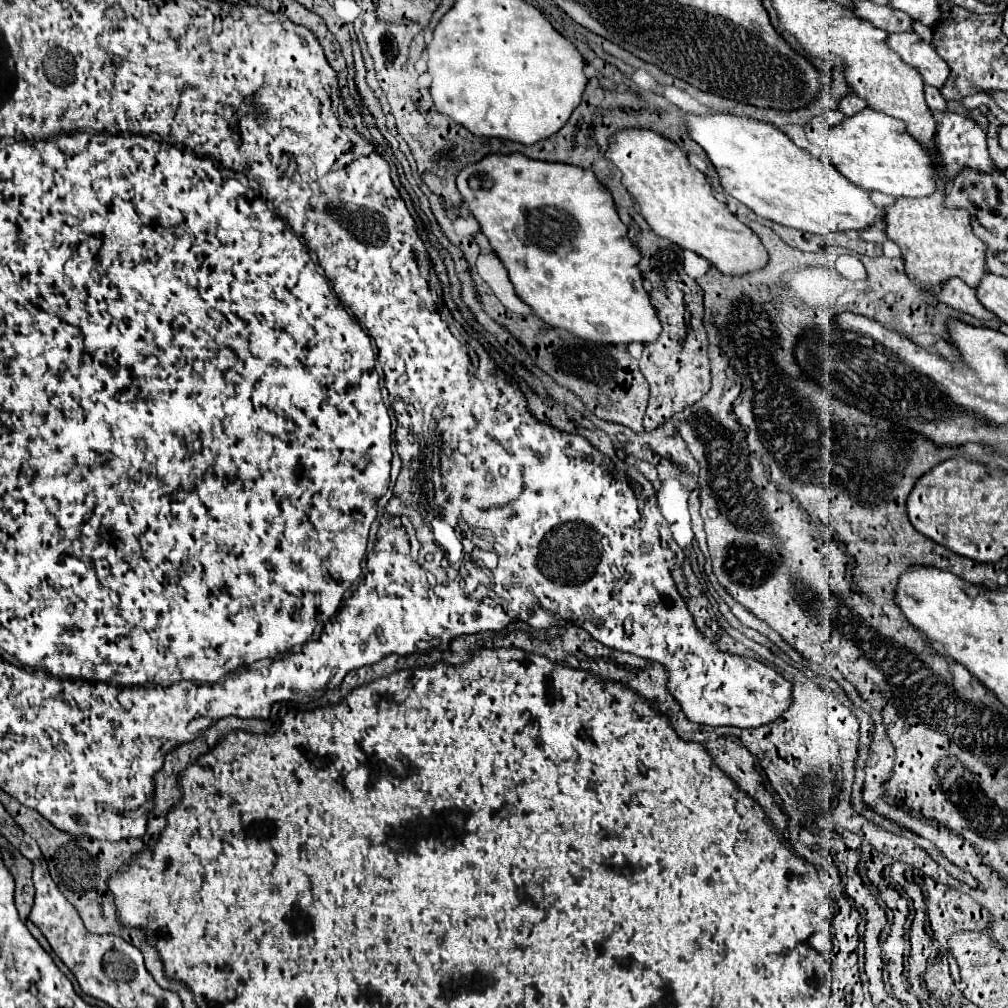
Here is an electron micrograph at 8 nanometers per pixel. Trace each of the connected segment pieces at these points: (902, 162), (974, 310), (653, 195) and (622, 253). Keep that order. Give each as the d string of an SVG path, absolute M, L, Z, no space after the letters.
M867 108L851 118L845 118L837 128L829 128L821 144L823 160L833 162L849 182L863 190L877 190L895 198L921 198L933 194L937 190L939 174L945 174L945 182L949 184L963 168L971 168L979 174L997 170L987 152L985 132L961 114L943 112L943 116L937 118L933 148L935 152L929 152L921 142L907 134L903 120Z
M951 278L945 282L945 286L941 286L939 294L937 294L937 300L959 310L959 312L965 312L965 314L971 314L973 318L979 318L979 320L997 320L991 312L987 312L977 296L975 296L975 290L965 286L965 282L961 282L959 278Z
M623 130L613 136L605 156L621 170L623 186L639 202L643 218L657 236L703 256L711 266L729 276L759 270L769 262L759 236L739 222L727 204L713 196L705 174L691 166L685 152L671 140L653 130Z
M489 154L457 176L457 188L481 224L499 260L509 272L517 296L553 328L563 328L583 340L607 344L649 344L661 334L657 310L649 302L639 270L639 248L629 240L627 226L615 210L611 192L591 170L569 164L531 160L525 154Z

